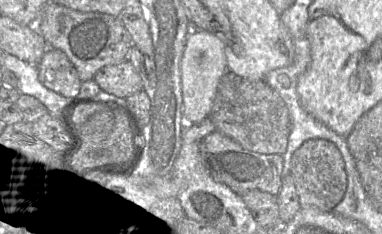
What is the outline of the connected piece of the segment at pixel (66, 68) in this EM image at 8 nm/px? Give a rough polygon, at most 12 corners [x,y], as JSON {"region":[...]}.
{"region":[[48,48],[39,80],[67,104],[79,101],[82,81],[67,55]]}

